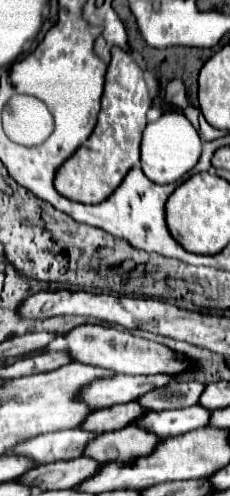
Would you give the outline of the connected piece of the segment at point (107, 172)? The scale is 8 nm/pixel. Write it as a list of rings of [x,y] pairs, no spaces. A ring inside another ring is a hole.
[[[113,47],[111,55],[113,59],[105,77],[105,93],[97,127],[91,139],[61,165],[55,177],[55,189],[67,199],[79,203],[101,203],[113,195],[129,169],[141,163],[141,135],[145,131],[143,127],[147,125],[147,111],[151,109],[153,99],[145,85],[143,69],[133,61],[131,53],[121,47]]]

